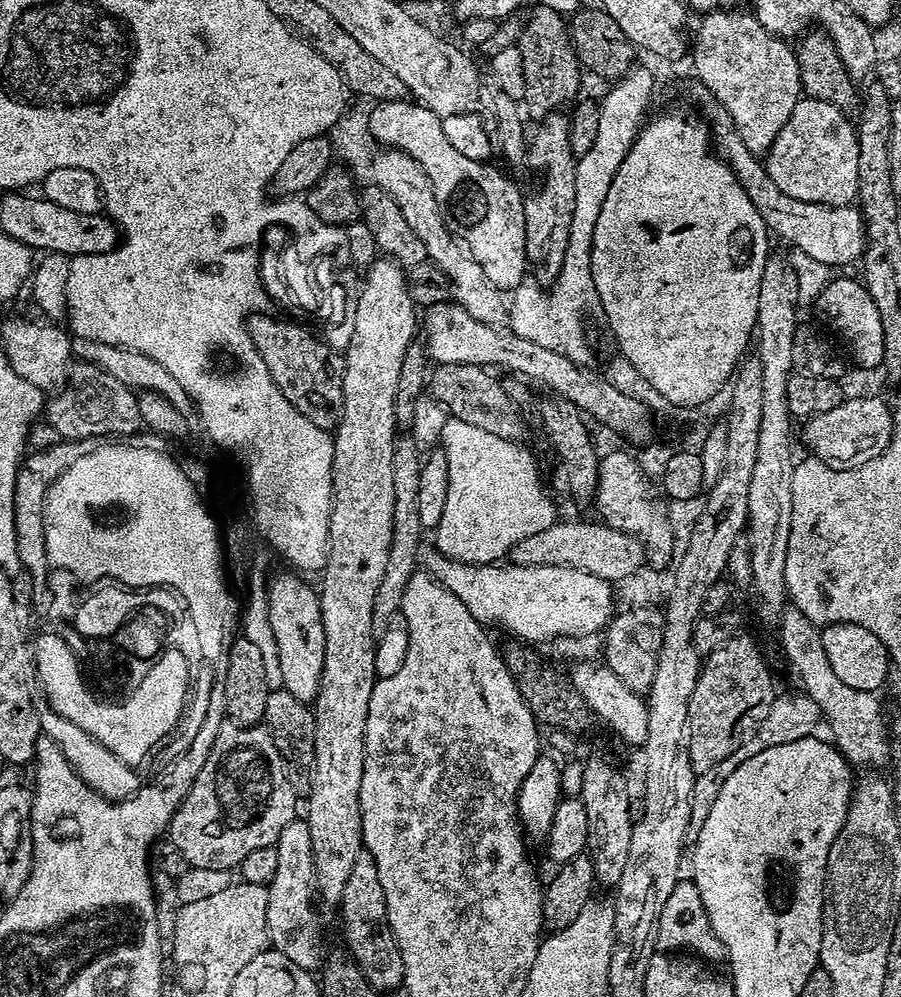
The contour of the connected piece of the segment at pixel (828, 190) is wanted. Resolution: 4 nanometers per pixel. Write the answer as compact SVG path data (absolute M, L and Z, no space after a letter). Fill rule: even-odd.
M805 96L793 103L787 116L764 158L771 181L788 197L798 201L831 208L851 205L857 194L859 146L853 121L836 106Z

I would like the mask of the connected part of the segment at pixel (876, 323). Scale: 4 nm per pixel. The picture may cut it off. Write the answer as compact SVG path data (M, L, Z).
M837 275L828 281L825 290L816 300L814 308L815 311L820 311L821 318L828 323L827 331L856 355L856 360L862 367L879 369L883 365L882 317L878 315L878 306L864 283L859 279L851 280L848 276L838 277Z

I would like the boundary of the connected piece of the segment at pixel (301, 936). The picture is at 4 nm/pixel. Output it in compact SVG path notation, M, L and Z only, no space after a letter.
M293 818L276 839L278 850L278 870L266 887L266 926L271 947L277 952L286 954L290 962L306 969L313 967L316 960L316 922L312 914L312 896L314 897L314 877L316 867L312 857L312 843L308 821L304 818Z

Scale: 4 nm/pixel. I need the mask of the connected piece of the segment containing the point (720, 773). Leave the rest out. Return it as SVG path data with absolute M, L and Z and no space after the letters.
M786 698L775 700L772 704L771 714L766 718L766 722L762 722L762 726L758 726L758 730L754 734L754 738L750 738L750 742L746 742L738 750L734 750L734 754L730 754L730 758L710 766L705 772L699 773L693 779L690 822L686 826L685 841L689 845L696 845L698 834L702 834L702 825L706 823L706 817L710 815L710 806L714 806L714 801L722 790L722 784L726 782L726 778L730 778L730 774L734 774L734 770L738 770L738 766L742 766L742 762L754 758L756 754L762 754L767 748L785 744L786 742L794 742L804 736L810 736L810 718L806 716L806 710L802 709L802 703L788 698L788 706L786 706Z

